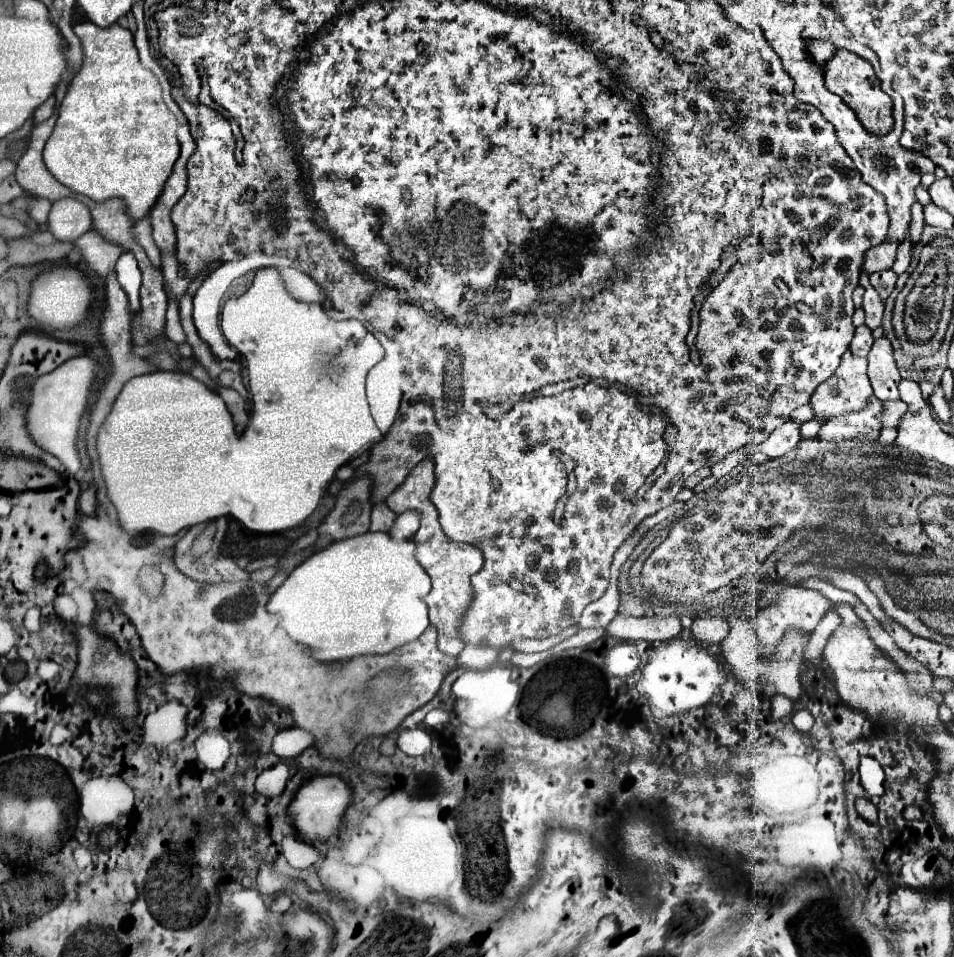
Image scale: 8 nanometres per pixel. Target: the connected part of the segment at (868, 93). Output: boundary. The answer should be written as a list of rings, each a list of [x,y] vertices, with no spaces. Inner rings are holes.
[[[836,49],[834,57],[824,65],[824,79],[826,87],[844,99],[844,103],[860,115],[860,123],[866,127],[866,131],[874,135],[884,135],[892,129],[892,101],[890,97],[880,89],[880,81],[868,61],[858,57],[856,53]]]

